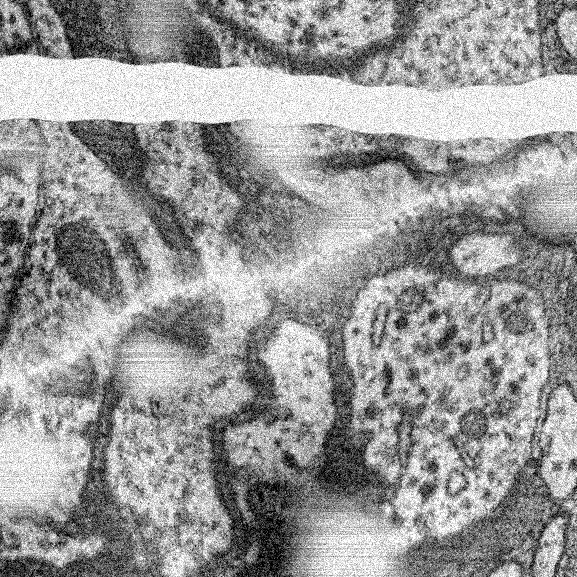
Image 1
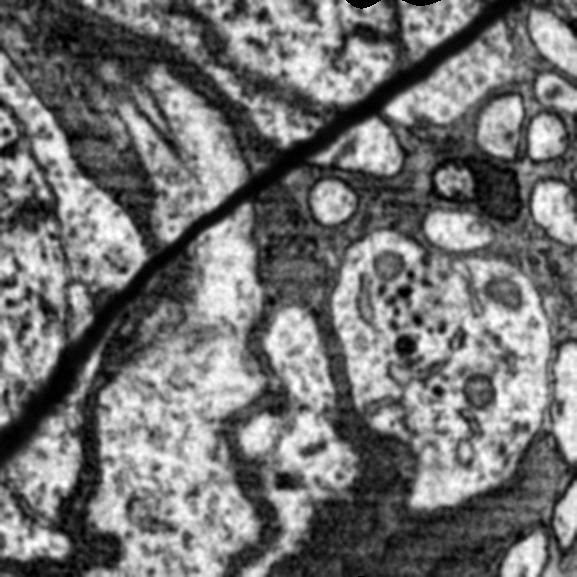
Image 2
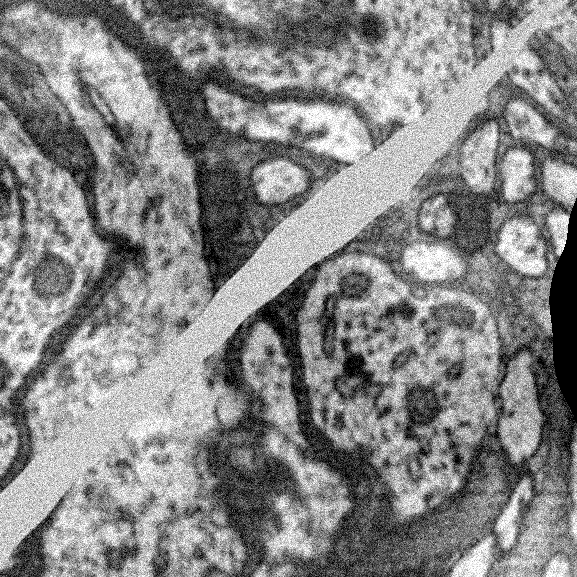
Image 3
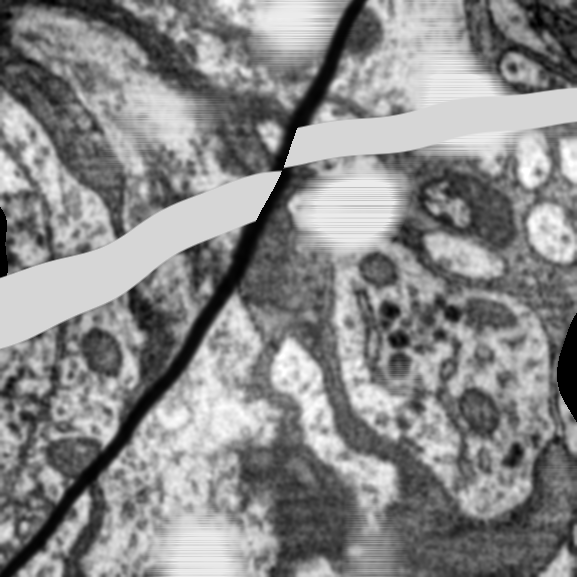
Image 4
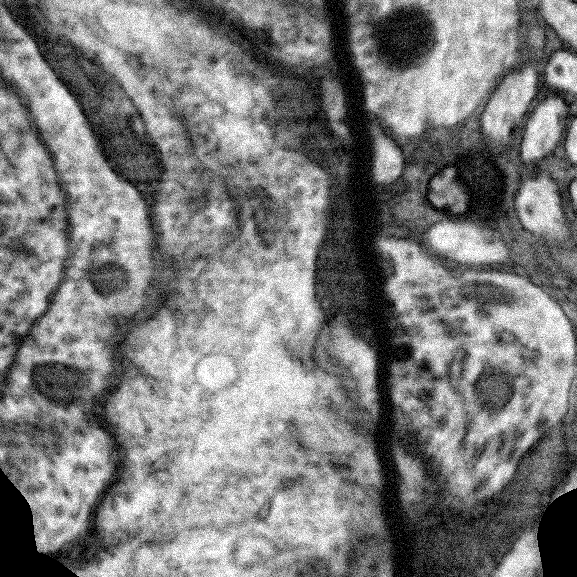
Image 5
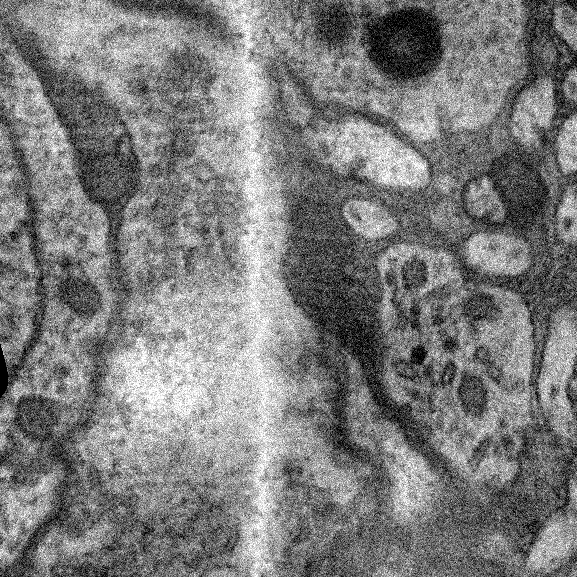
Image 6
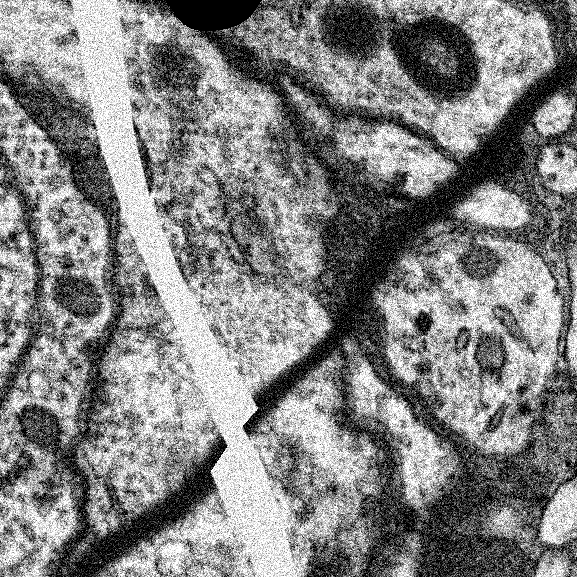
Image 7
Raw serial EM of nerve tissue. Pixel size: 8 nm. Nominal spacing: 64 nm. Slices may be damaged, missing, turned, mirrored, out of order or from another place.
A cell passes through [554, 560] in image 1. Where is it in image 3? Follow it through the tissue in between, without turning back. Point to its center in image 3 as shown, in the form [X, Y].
[507, 527]

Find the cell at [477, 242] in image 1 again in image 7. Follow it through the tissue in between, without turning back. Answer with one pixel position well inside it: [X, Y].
[490, 206]

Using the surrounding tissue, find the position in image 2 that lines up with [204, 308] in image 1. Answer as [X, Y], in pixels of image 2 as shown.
[195, 313]

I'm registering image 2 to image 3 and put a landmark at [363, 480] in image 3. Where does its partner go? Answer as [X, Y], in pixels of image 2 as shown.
[408, 454]

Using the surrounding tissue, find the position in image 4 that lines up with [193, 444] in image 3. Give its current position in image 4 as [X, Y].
[212, 456]

